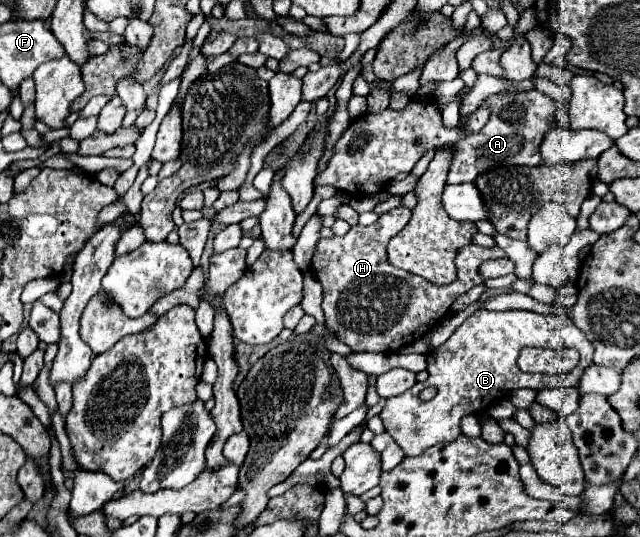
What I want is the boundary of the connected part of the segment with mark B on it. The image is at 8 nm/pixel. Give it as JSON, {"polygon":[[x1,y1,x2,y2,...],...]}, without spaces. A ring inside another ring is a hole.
{"polygon":[[478,309,474,311,454,333,452,337,440,345,438,349,430,351,428,357,428,373,430,377,424,382,417,382,404,395,390,397,380,411,380,417,384,421,384,429,394,437,394,441,404,449,406,455,420,455,428,447,444,441,454,441,462,431,460,431,460,419,462,415,478,415,486,411,494,401,504,397,508,391,516,387,530,387,530,389,554,389,554,387,574,387,580,373,584,371,586,365,592,363,592,343,580,333,576,325,562,313,562,315,540,315,532,311,488,311,488,309],[534,345,534,347,574,347,580,351,580,363,574,367,568,375,546,375,546,373,524,373,516,365,516,357,520,347],[434,386,438,389,436,397,430,401,422,401,420,392,428,387]]}

